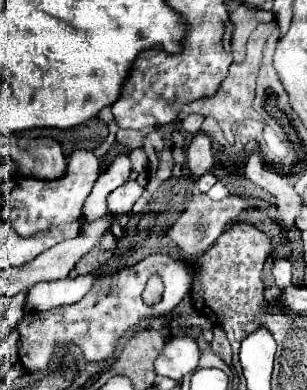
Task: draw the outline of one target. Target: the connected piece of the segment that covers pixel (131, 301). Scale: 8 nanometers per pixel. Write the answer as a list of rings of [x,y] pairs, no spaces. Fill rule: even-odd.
[[[152,254],[134,266],[124,268],[113,278],[100,277],[94,283],[94,288],[88,292],[80,302],[54,308],[50,312],[30,312],[22,316],[24,322],[20,322],[16,328],[20,330],[20,360],[30,372],[46,372],[72,344],[80,346],[84,358],[88,362],[102,362],[108,360],[120,342],[120,338],[132,328],[138,326],[142,318],[156,318],[162,314],[172,312],[172,308],[190,292],[192,288],[192,266],[180,260],[174,260],[166,254]],[[152,274],[160,274],[164,280],[164,298],[154,304],[152,308],[144,304],[142,293],[148,278]],[[90,304],[94,304],[94,314]],[[90,308],[90,310],[86,310]],[[102,318],[102,322],[100,322]]]

